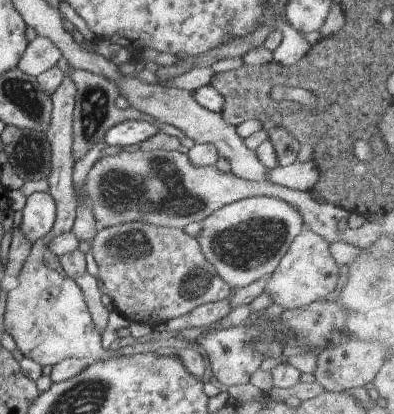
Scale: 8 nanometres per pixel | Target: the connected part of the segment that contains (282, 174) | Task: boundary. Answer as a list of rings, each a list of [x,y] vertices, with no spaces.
[[[313,161],[306,163],[292,162],[284,167],[268,168],[265,179],[270,183],[280,184],[303,192],[310,192],[317,180]]]

